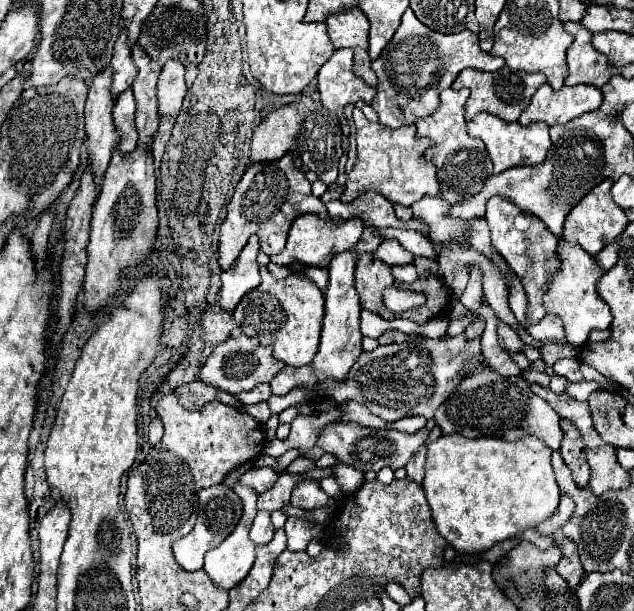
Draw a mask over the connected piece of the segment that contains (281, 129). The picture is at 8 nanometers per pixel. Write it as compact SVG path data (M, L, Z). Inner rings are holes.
M303 97L291 105L285 105L273 111L269 117L261 121L251 137L251 153L249 163L263 163L263 161L277 161L285 153L293 153L295 165L307 175L313 183L321 179L323 183L331 185L337 179L337 165L343 153L341 149L341 127L337 117L327 111L321 101L311 97Z

